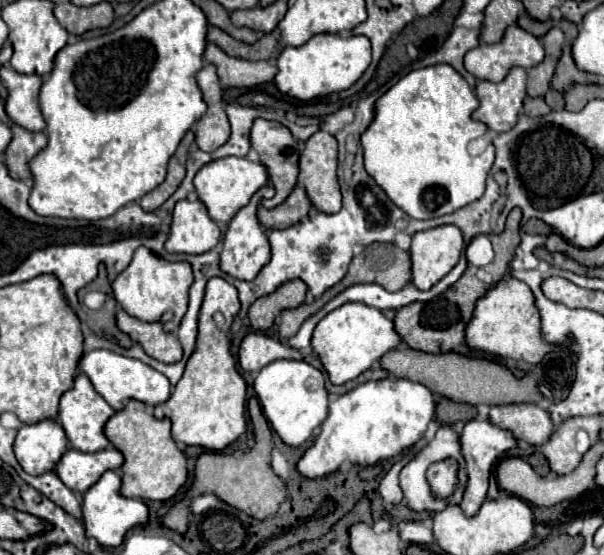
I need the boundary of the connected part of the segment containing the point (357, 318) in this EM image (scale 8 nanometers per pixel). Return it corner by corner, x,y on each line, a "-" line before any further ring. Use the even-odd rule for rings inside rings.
343,304
341,308
329,312
313,332
313,350
329,372
333,384
345,384
355,380
359,374
371,368
373,362
379,362
383,354
395,350
401,344
401,336
395,332
395,324
381,310
367,304

